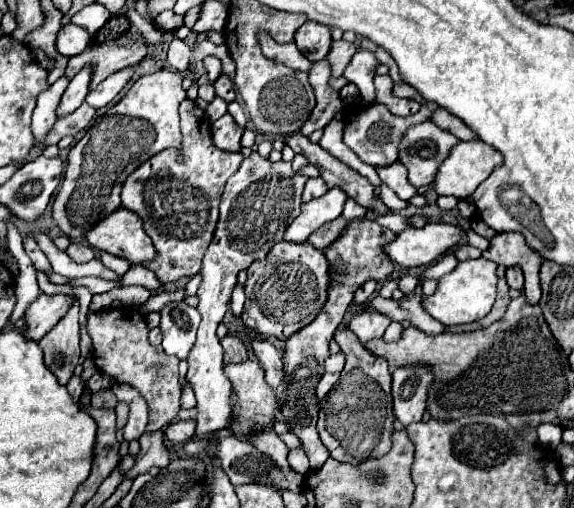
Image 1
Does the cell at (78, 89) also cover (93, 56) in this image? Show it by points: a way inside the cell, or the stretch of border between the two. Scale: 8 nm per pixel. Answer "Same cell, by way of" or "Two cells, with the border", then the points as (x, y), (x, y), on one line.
Two cells, with the border (69, 80), (74, 79), (74, 77), (80, 71), (82, 71), (82, 69), (85, 69), (86, 67), (91, 67), (92, 76), (90, 79), (89, 90)

